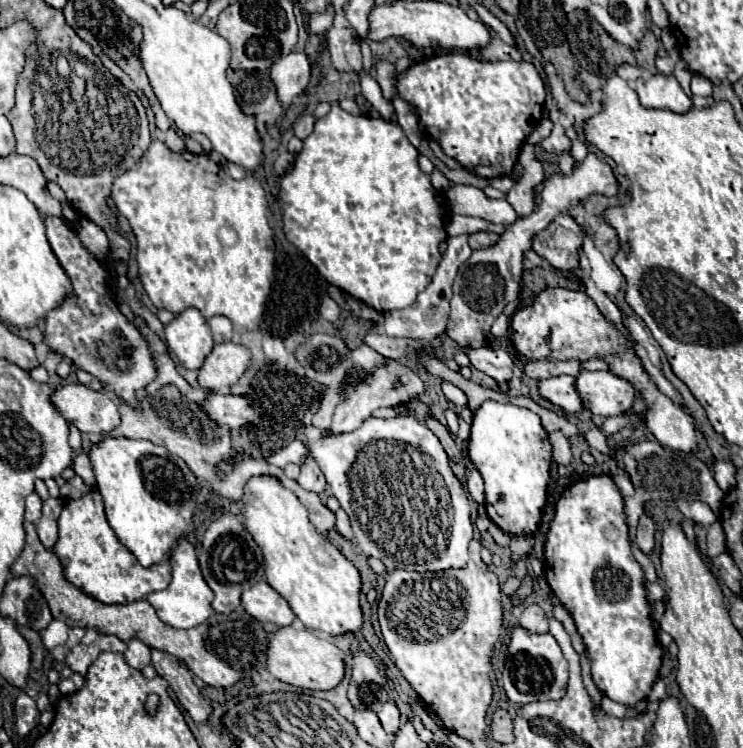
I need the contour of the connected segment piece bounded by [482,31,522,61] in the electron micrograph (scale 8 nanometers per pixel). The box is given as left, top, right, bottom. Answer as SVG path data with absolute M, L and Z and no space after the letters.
M492 31L492 43L482 49L484 61L520 61L522 55L516 47L510 47L498 39L498 35Z

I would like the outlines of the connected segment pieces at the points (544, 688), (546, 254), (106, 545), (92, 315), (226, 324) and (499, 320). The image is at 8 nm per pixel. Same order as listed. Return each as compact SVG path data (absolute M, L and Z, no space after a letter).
M518 627L512 633L512 641L508 645L508 671L502 677L506 695L512 703L524 705L532 701L546 701L546 699L562 699L566 693L568 683L568 661L562 655L560 645L550 633L544 635L530 635L526 629Z
M558 215L542 233L534 237L534 251L560 271L578 269L578 251L584 245L584 229L570 215Z
M90 491L80 499L68 501L62 509L60 537L54 545L54 553L64 565L64 575L70 583L86 591L90 597L102 603L130 603L144 599L148 593L168 587L172 579L170 559L156 567L142 567L136 557L118 541L112 527L106 521L102 497L98 491Z
M46 217L46 235L48 241L52 245L52 251L56 253L60 265L64 267L64 271L70 275L72 279L72 295L54 311L50 311L46 315L46 329L44 329L44 341L54 349L60 351L62 355L70 357L80 369L92 373L94 377L98 377L104 383L104 389L114 391L116 395L120 395L128 405L138 407L140 397L146 395L146 385L150 381L154 381L156 377L156 363L152 359L152 353L144 341L144 337L140 335L140 331L118 311L116 303L110 297L110 291L106 287L106 273L100 265L100 261L96 257L92 257L80 243L78 235L76 235L76 227L68 225L64 219L60 217Z
M222 315L210 317L208 325L216 343L226 343L232 339L232 323L228 321L228 317L222 317Z
M501 313L492 324L491 333L497 338L507 336L508 321L510 321L509 317L507 317L504 313Z

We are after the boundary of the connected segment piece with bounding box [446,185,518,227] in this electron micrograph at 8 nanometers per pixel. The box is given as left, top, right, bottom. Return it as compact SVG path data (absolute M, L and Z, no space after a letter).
M452 185L446 191L446 201L450 209L458 215L480 217L484 221L500 223L504 227L510 227L518 221L516 211L506 199L490 199L484 195L482 189L470 185Z

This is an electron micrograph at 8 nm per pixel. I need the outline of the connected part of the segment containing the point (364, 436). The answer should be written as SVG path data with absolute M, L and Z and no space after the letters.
M402 415L392 419L368 417L368 421L364 421L358 429L338 435L334 435L330 429L306 425L304 421L298 421L298 425L302 441L326 475L334 497L348 513L356 543L366 557L380 559L388 571L406 569L426 573L466 565L468 543L474 537L470 499L464 491L464 485L452 473L442 443L422 421Z

